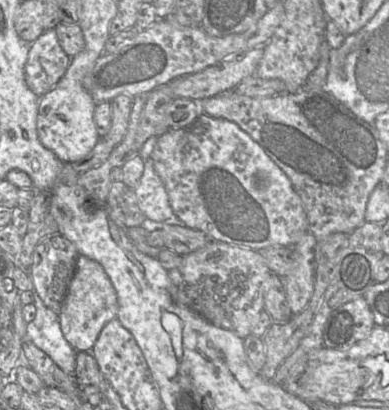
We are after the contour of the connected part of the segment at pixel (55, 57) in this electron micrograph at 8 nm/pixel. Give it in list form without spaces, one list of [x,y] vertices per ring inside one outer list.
[[[55,28],[45,31],[31,43],[25,64],[27,86],[37,96],[43,96],[62,79],[70,62],[71,57],[62,49]]]

